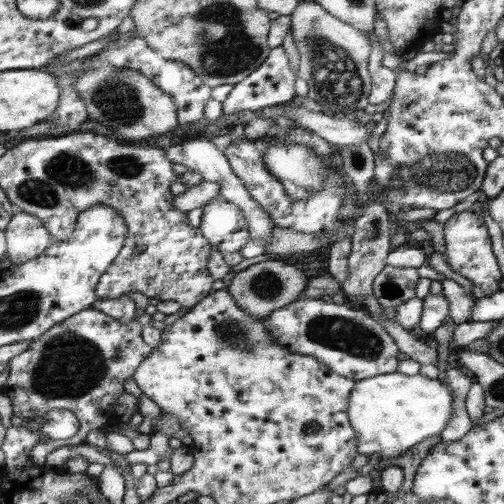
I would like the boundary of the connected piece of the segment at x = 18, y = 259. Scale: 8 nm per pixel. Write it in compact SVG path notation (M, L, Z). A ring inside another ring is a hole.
M21 210L14 216L6 232L9 238L9 254L5 256L5 260L10 259L15 264L24 264L35 259L56 242L40 218Z

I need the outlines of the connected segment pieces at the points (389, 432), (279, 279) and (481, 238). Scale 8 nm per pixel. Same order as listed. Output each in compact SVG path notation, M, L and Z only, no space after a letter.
M397 370L392 374L356 381L348 403L348 417L359 437L359 453L380 454L381 460L402 456L425 438L443 432L452 420L454 402L455 396L452 396L447 381L441 382L420 373L406 376Z
M269 258L236 273L226 290L251 315L267 317L272 311L277 311L302 297L310 280L311 276L303 268L300 268L295 261Z
M474 212L455 213L449 221L444 224L444 238L446 240L446 258L449 266L457 274L468 279L473 284L471 292L479 299L500 292L502 274L498 270L496 256L492 252L490 236L486 232L485 222L482 222Z

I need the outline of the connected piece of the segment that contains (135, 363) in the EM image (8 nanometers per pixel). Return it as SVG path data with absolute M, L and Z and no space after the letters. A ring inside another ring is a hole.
M87 308L64 320L63 323L56 324L26 348L24 354L19 354L11 360L10 377L5 392L11 397L15 416L23 420L31 421L36 417L44 417L47 412L56 409L73 412L79 421L79 429L69 434L66 446L83 444L86 442L88 432L107 430L107 426L114 427L118 424L117 396L123 392L124 382L135 374L140 363L151 354L151 350L151 346L148 346L141 337L140 323L137 318L123 323L107 313L100 312L99 309Z

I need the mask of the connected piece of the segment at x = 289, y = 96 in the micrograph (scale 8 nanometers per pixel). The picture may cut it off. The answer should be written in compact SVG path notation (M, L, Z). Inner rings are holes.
M277 46L271 49L268 58L251 75L242 79L228 93L226 100L223 102L223 114L234 114L234 112L243 114L246 111L252 114L269 106L282 105L292 101L297 97L294 88L295 78L296 75L290 68L288 55L286 55L284 47Z

